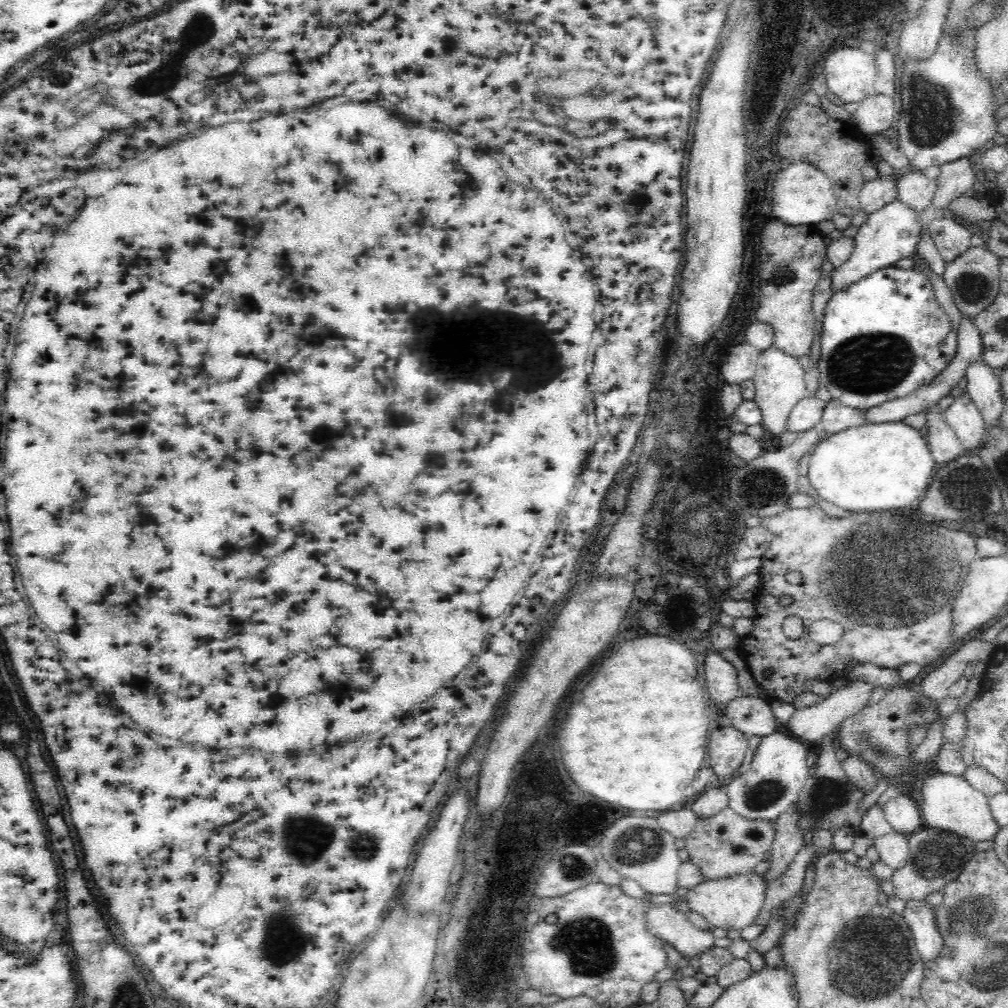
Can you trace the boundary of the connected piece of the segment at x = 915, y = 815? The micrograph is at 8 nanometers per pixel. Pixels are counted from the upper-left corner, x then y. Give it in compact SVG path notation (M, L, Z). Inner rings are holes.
M904 794L886 802L883 805L883 814L896 832L909 834L925 827L918 805Z

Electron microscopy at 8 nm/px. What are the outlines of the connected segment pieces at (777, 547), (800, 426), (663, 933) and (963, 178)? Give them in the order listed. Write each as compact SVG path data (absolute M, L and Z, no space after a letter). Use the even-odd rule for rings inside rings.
M820 506L801 509L788 507L780 514L766 517L760 524L773 534L773 539L757 562L759 584L753 601L753 628L750 634L741 636L737 652L768 700L793 704L793 700L802 693L810 692L807 689L809 681L842 684L854 666L864 666L866 663L894 669L915 663L923 668L939 656L945 656L953 645L953 601L964 584L969 564L978 559L974 536L942 526L922 526L922 522L914 518L912 510L850 514L848 518L840 518L830 517ZM792 570L800 572L804 582L798 585L786 582L784 576ZM785 595L793 599L792 604L781 604L781 597ZM788 616L798 616L804 624L804 631L796 640L787 638L782 630L783 621ZM822 619L843 626L841 640L835 644L820 645L810 639L808 628ZM768 669L774 674L766 680L762 671Z
M815 396L801 398L789 412L787 430L797 434L812 427L819 427L824 407L825 402Z
M643 902L643 905L648 908L645 916L648 930L667 945L674 946L681 955L690 958L713 947L713 930L695 928L686 919L684 912L674 910L672 904L650 906Z
M958 158L953 162L941 165L937 187L932 206L939 213L945 213L952 200L963 196L976 182L976 172L972 169L971 159Z

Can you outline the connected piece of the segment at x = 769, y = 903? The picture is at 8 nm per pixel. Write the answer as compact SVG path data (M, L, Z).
M806 839L806 843L791 862L786 874L777 881L773 881L765 891L762 908L760 908L758 916L754 918L752 925L766 926L770 921L773 907L801 891L806 865L814 851L813 842Z

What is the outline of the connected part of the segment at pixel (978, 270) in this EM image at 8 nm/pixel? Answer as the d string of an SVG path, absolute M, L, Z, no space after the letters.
M970 247L957 259L945 263L946 271L943 282L952 294L952 301L962 316L974 320L975 316L986 310L998 296L1000 286L999 260L1000 257L988 249Z

